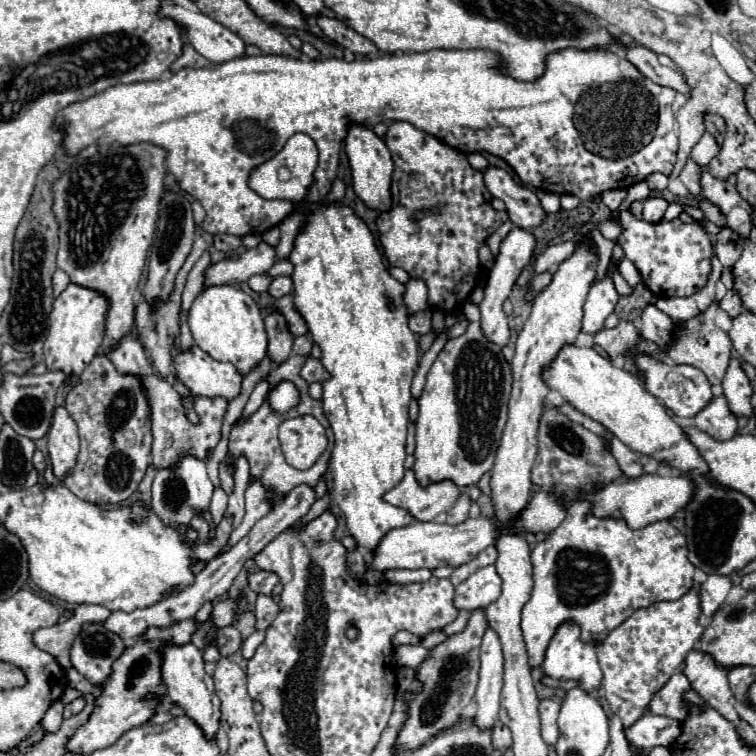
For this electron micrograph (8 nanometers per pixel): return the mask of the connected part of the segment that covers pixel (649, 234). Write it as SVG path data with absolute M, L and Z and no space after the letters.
M645 181L634 183L627 189L627 196L618 209L618 223L600 223L600 233L620 245L624 255L636 265L642 275L644 285L656 297L688 297L706 285L710 275L710 259L712 259L712 243L710 235L694 223L674 221L658 221L648 223L644 219L636 219L630 211L630 205L637 200L648 198L651 190Z

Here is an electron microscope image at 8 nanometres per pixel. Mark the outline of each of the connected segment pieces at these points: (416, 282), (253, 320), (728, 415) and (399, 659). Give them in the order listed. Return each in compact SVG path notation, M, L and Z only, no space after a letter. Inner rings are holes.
M410 279L410 281L406 283L404 301L406 301L410 313L428 309L428 291L426 291L426 285L424 285L422 279Z
M220 285L220 287L208 287L204 289L190 313L188 313L188 325L194 337L194 343L206 351L216 361L230 361L240 371L242 377L246 377L252 369L258 367L258 363L266 357L266 331L262 313L256 305L256 301L246 295L244 291L236 289L234 285Z
M724 395L714 397L696 417L694 417L694 425L708 433L710 437L714 437L716 441L728 441L736 435L738 423L736 417L732 415L732 411L728 411L728 401L724 399Z
M400 645L394 649L394 659L398 665L404 665L404 667L418 667L422 657L426 659L428 657L428 649L422 647L422 645Z

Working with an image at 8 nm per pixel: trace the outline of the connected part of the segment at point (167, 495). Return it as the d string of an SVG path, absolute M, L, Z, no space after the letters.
M184 457L176 467L170 469L158 469L154 483L152 483L152 511L162 519L166 527L182 529L186 527L186 539L194 547L196 545L196 535L198 531L190 527L192 519L202 517L210 509L210 499L212 499L214 485L208 479L206 473L206 463L198 461L194 457Z

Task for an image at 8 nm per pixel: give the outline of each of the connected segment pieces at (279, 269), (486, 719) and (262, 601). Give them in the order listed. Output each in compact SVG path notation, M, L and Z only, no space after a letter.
M276 261L272 267L270 267L270 271L266 273L266 275L270 275L270 277L278 277L278 275L292 275L292 263L290 261Z
M488 629L482 647L480 647L480 681L476 689L476 703L478 711L472 719L476 727L492 729L494 723L498 721L498 711L500 711L500 691L502 691L502 665L504 665L504 655L500 647L498 635Z
M260 595L256 601L254 613L256 613L256 629L264 631L276 619L276 615L280 613L280 607L274 601L270 601L270 597Z

